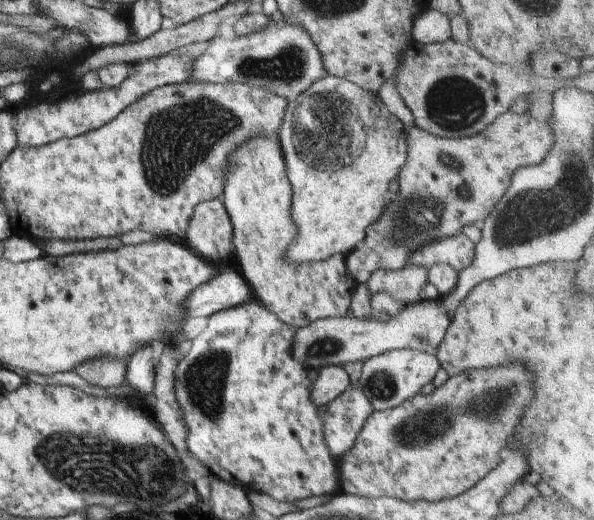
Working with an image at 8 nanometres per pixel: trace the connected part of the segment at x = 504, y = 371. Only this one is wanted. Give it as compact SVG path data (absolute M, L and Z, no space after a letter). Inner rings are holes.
M499 362L495 368L469 368L467 372L449 377L430 394L419 393L395 408L374 411L359 431L355 446L338 458L340 492L370 499L391 496L405 502L453 498L473 488L502 461L507 450L505 442L531 400L529 368L525 370L519 362Z

